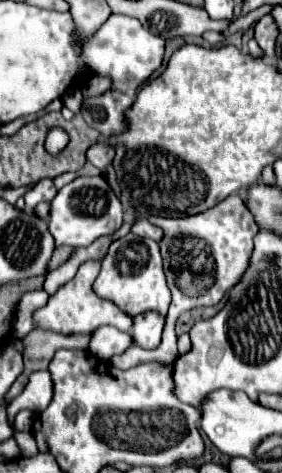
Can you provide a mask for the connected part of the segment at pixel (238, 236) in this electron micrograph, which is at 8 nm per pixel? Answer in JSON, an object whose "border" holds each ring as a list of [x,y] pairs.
{"border":[[[229,196],[219,206],[207,212],[201,212],[197,216],[187,216],[187,218],[151,216],[149,220],[155,226],[163,228],[165,232],[159,246],[161,246],[165,276],[167,276],[167,284],[173,294],[173,300],[167,312],[163,344],[155,350],[141,350],[133,344],[127,352],[123,352],[121,356],[113,356],[109,360],[117,368],[133,368],[137,364],[143,364],[145,360],[165,360],[167,364],[173,364],[179,356],[177,336],[175,336],[177,318],[195,306],[219,304],[219,300],[235,284],[239,284],[241,276],[245,274],[245,268],[249,268],[249,256],[253,252],[253,238],[259,232],[259,226],[253,220],[253,214],[243,206],[239,196]]]}

